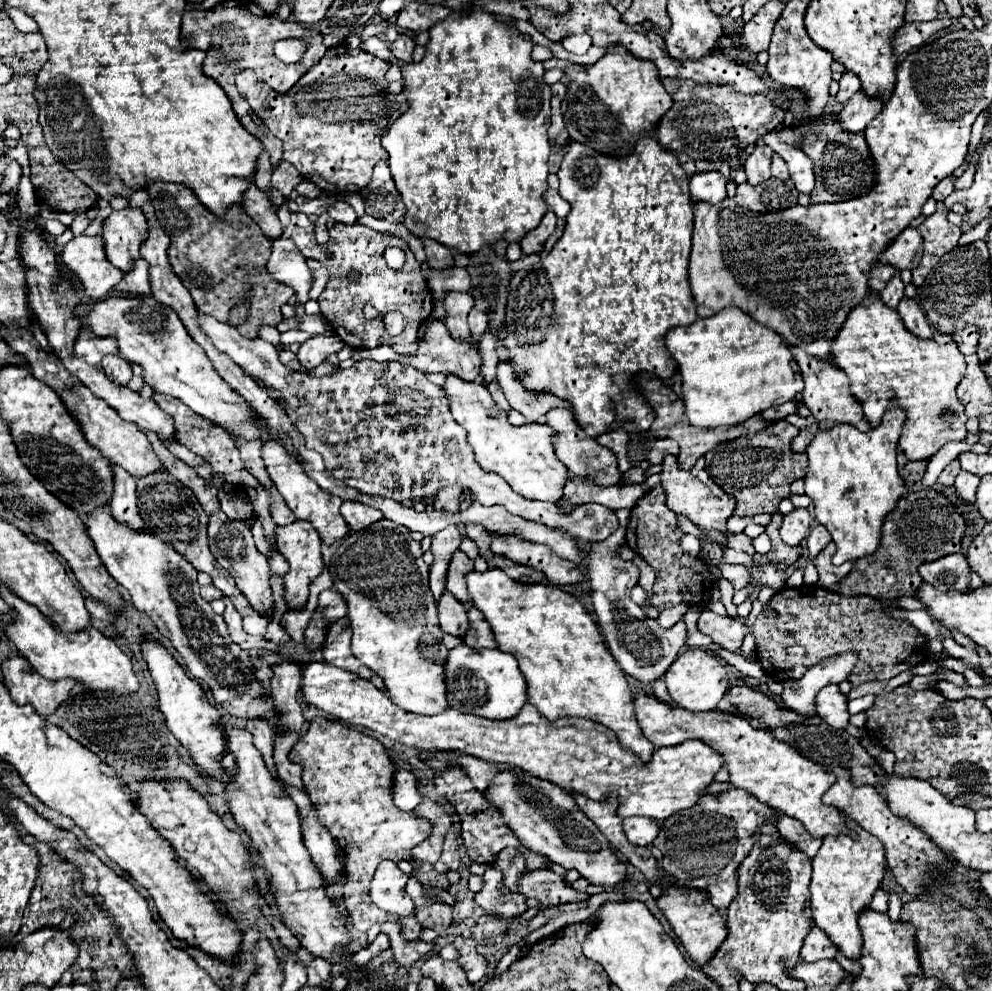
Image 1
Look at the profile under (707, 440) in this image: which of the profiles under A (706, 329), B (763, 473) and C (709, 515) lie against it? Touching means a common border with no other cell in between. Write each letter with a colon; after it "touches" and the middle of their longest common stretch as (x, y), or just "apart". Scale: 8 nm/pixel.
A: touches (722, 426)
B: touches (737, 438)
C: touches (679, 465)

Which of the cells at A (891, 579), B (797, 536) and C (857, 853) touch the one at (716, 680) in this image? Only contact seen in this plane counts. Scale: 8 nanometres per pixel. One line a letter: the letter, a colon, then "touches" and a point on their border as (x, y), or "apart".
A: apart
B: apart
C: apart

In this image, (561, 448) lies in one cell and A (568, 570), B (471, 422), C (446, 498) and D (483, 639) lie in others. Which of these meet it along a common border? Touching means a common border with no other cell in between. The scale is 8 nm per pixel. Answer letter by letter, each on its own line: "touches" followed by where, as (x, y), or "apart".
A: apart
B: touches (554, 448)
C: apart
D: apart

